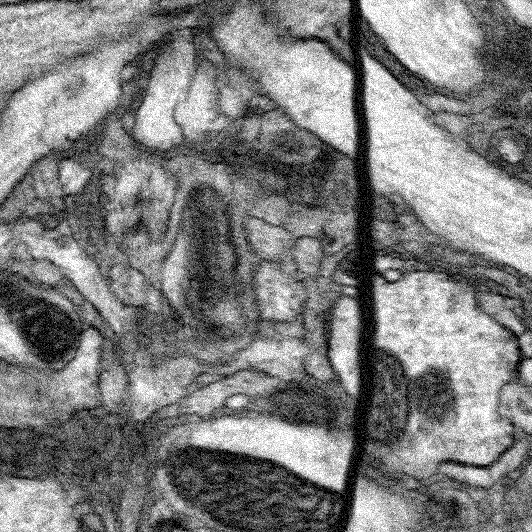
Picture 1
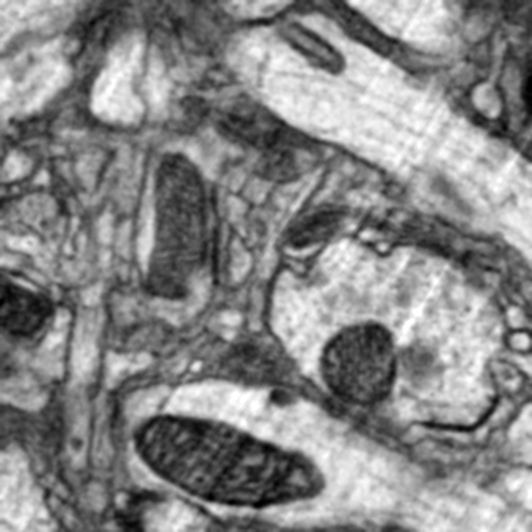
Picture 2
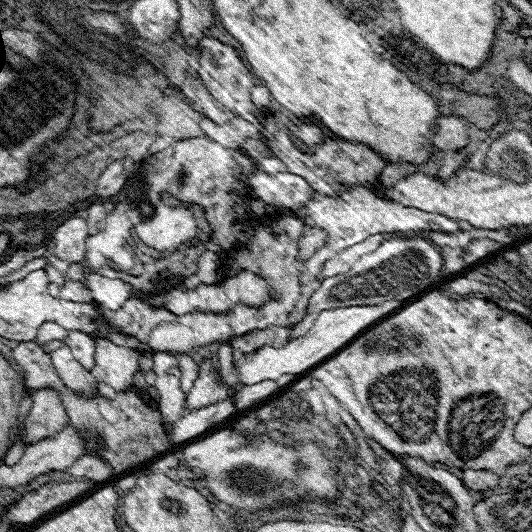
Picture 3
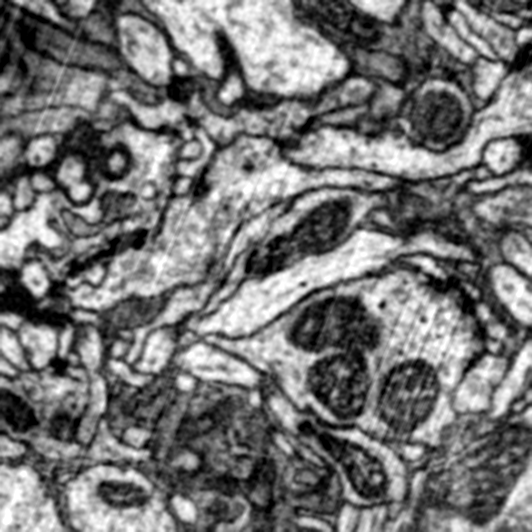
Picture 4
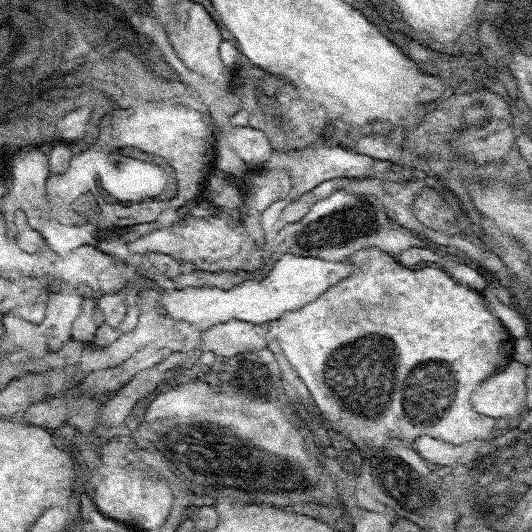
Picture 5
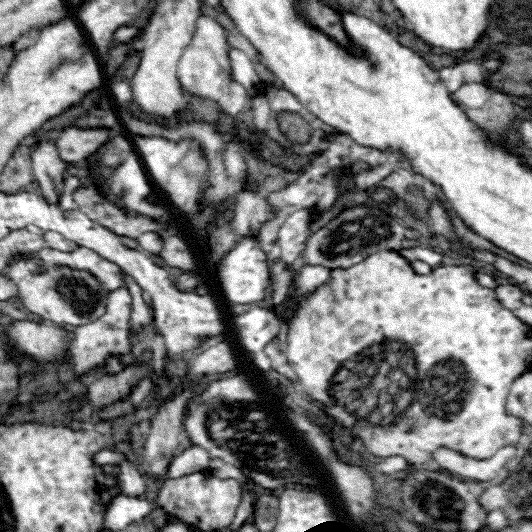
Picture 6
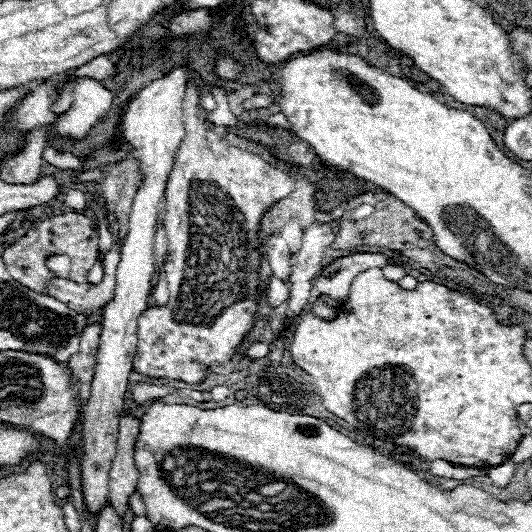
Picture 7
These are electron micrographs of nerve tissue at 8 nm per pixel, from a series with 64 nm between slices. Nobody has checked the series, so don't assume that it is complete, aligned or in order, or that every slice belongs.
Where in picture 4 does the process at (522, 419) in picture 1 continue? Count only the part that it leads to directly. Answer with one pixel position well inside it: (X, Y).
(473, 395)

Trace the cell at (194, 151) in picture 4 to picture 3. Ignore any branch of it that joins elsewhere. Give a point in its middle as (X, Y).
(272, 165)

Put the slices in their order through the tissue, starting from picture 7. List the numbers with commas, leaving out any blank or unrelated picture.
7, 2, 1, 6, 5, 3, 4

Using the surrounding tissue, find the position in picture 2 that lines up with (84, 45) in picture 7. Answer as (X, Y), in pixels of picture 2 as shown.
(45, 23)

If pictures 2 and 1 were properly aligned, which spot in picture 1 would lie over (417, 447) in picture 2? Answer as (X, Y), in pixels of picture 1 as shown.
(435, 486)

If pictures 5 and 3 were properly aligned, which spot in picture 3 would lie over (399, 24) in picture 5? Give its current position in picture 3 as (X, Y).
(429, 69)

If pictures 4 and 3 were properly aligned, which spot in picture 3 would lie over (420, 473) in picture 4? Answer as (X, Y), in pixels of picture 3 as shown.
(480, 501)

